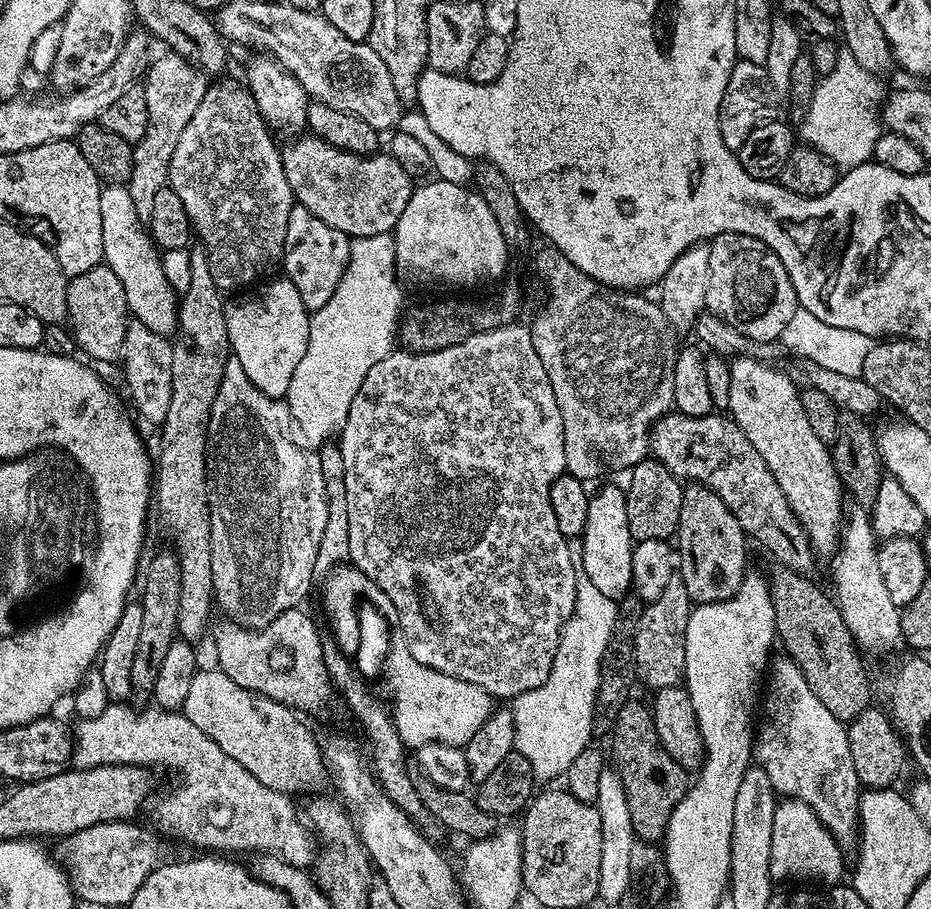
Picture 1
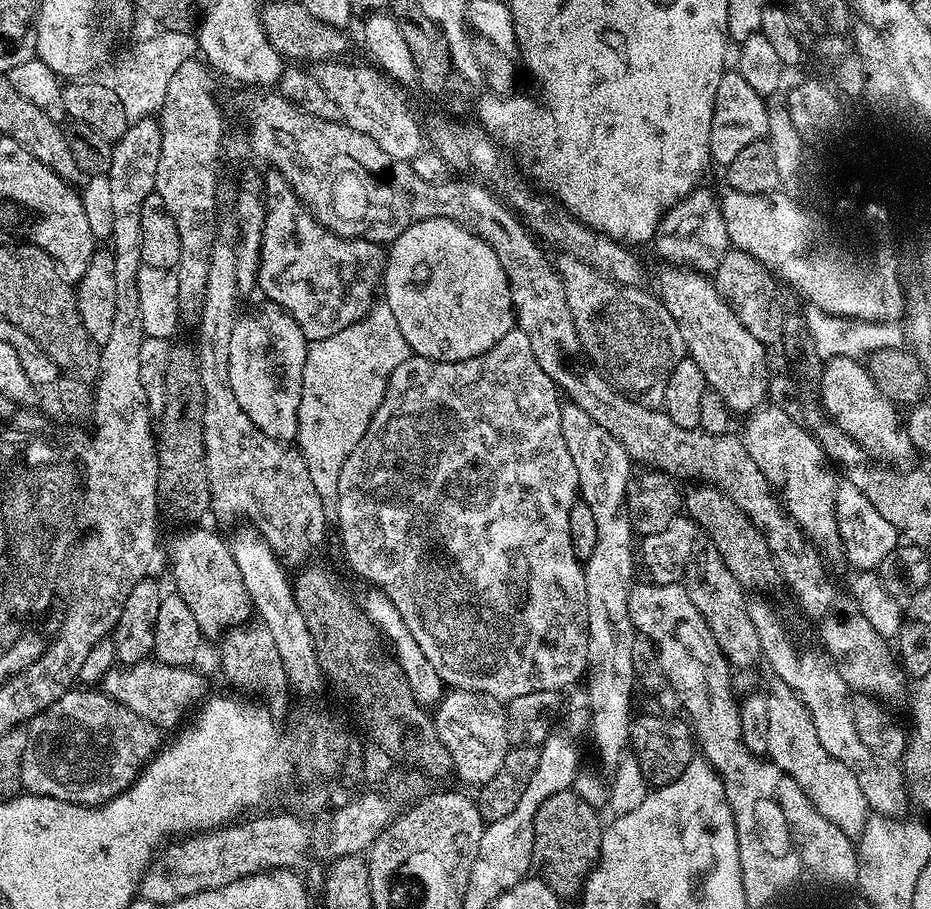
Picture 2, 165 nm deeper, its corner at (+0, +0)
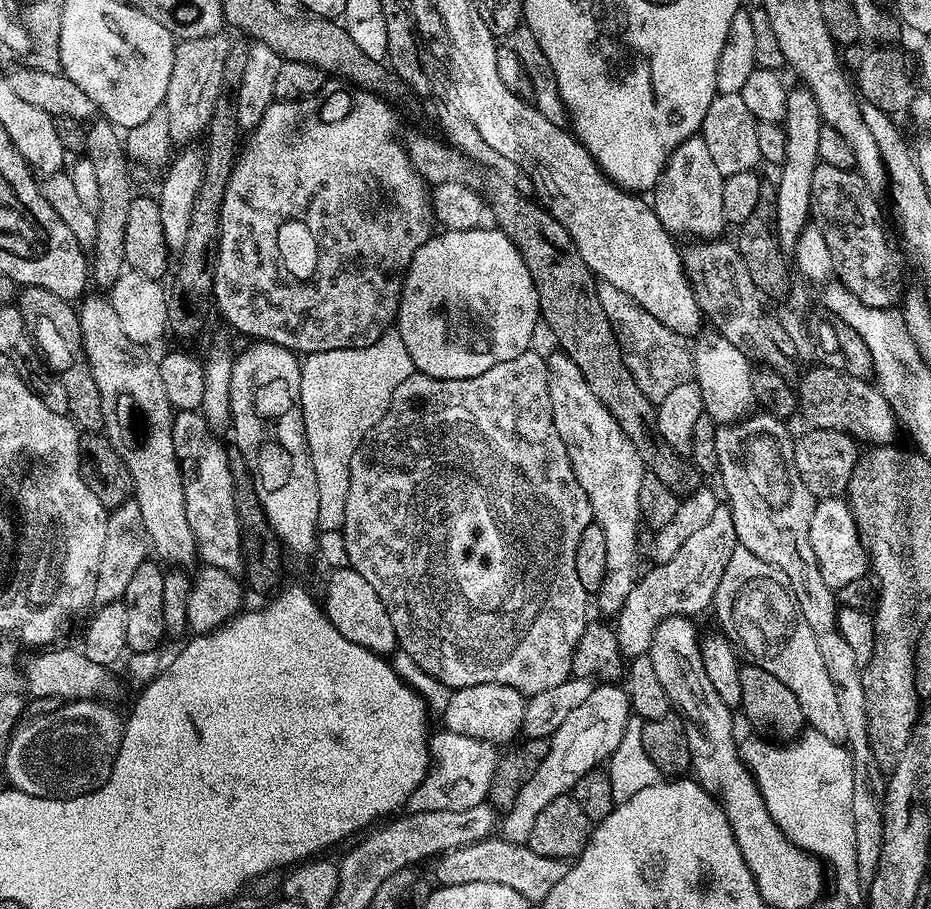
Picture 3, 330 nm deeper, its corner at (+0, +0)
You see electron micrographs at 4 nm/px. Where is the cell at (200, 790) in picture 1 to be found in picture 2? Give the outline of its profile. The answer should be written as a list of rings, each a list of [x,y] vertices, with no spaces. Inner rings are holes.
[[[73,690],[62,694],[54,706],[28,721],[26,754],[22,754],[21,789],[29,796],[49,796],[71,804],[95,806],[125,792],[136,779],[141,768],[156,755],[161,747],[162,732],[146,718],[120,705],[100,690]]]

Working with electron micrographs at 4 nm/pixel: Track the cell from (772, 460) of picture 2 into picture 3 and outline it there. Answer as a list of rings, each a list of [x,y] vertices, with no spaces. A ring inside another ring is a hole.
[[[715,330],[701,331],[695,340],[692,366],[695,382],[702,390],[705,413],[717,425],[734,424],[749,415],[757,403],[756,391],[752,385],[753,361],[742,350],[730,346],[730,342],[726,342],[726,338],[722,338]]]

